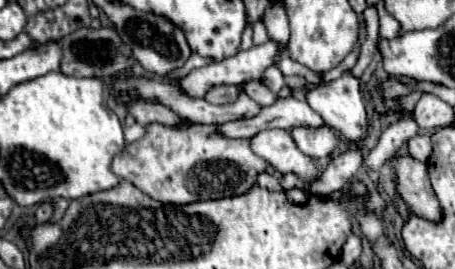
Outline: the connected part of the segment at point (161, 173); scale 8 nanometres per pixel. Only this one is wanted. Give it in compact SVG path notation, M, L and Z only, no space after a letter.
M149 124L147 134L139 142L131 142L127 146L127 156L117 156L113 164L113 172L137 186L143 194L159 200L163 204L193 204L199 200L213 200L213 198L227 198L239 196L247 192L255 184L259 172L267 170L267 162L255 156L249 148L249 140L227 140L223 136L215 136L215 126L201 126L187 128L187 132L175 132L173 128L163 128L163 124Z

